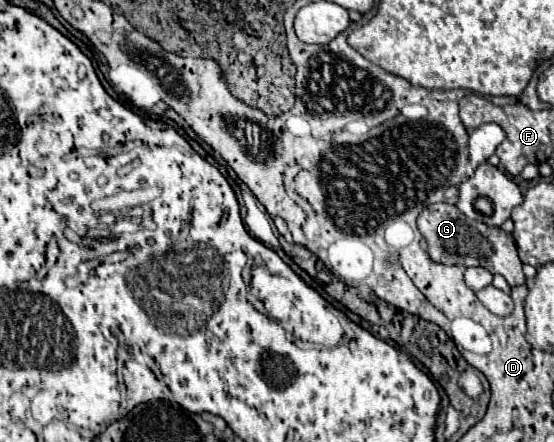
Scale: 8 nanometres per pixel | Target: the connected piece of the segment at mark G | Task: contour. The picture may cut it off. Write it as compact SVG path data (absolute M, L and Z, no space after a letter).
M438 202L430 204L418 214L418 230L428 244L428 254L438 264L464 264L464 266L482 266L492 274L502 274L510 286L524 284L522 262L518 258L516 242L512 234L506 234L502 228L486 226L478 220L464 216L454 204Z

